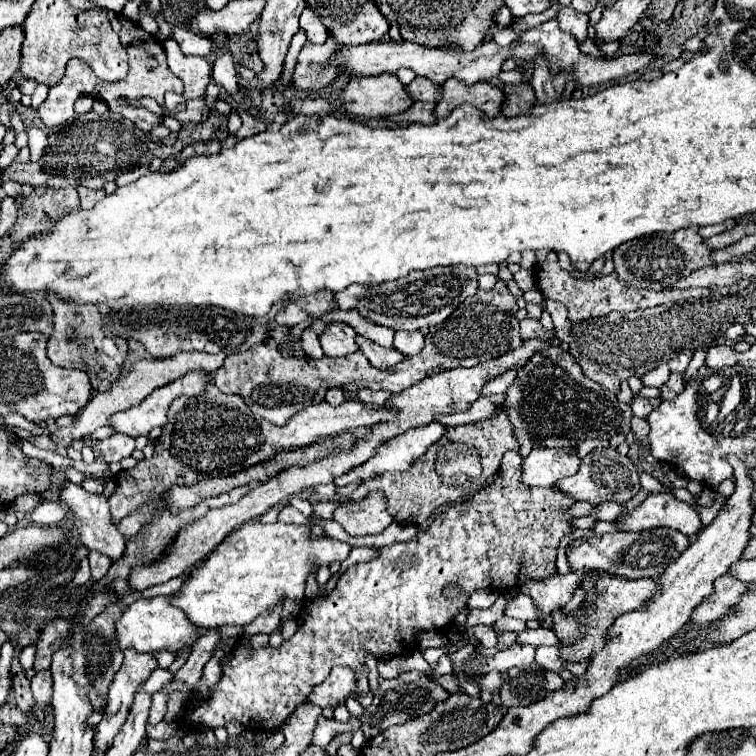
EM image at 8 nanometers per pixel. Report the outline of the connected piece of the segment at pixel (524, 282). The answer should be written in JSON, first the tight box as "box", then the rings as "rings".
{"box":[513,268,537,291],"rings":[[[521,268],[519,273],[513,275],[513,279],[515,279],[515,283],[523,291],[535,289],[537,287],[537,279],[531,270]]]}

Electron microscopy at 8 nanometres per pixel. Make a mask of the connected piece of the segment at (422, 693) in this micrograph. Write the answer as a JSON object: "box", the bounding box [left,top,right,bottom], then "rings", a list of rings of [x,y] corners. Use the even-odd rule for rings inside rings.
{"box":[359,671,449,739],"rings":[[[407,671],[407,673],[403,673],[395,679],[387,679],[387,681],[379,683],[379,689],[377,689],[371,705],[365,707],[363,715],[359,717],[361,719],[361,729],[363,729],[365,737],[371,739],[377,733],[385,731],[387,727],[391,727],[391,725],[401,725],[407,719],[429,713],[433,709],[433,705],[445,701],[445,697],[449,697],[449,693],[441,685],[433,683],[425,673]]]}

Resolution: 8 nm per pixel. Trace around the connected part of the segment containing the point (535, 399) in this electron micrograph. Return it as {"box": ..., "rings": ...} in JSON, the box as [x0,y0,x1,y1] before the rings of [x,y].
{"box":[505,347,633,457],"rings":[[[551,347],[551,349],[539,351],[529,359],[529,363],[517,373],[517,379],[509,387],[505,407],[509,411],[509,419],[515,427],[515,435],[519,439],[523,457],[527,457],[531,453],[535,437],[539,441],[541,437],[549,437],[549,435],[565,435],[573,441],[585,441],[585,439],[595,439],[595,437],[611,439],[617,433],[627,435],[631,431],[631,417],[633,417],[629,405],[619,403],[611,391],[599,387],[595,381],[585,377],[581,367],[577,365],[577,361],[561,347]]]}

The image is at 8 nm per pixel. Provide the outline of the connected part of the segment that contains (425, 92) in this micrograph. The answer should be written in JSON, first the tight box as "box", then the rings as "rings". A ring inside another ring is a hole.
{"box":[405,77,439,101],"rings":[[[415,77],[405,89],[409,93],[409,97],[413,97],[413,101],[437,101],[439,99],[439,85],[435,85],[433,81],[425,79],[425,77]]]}

